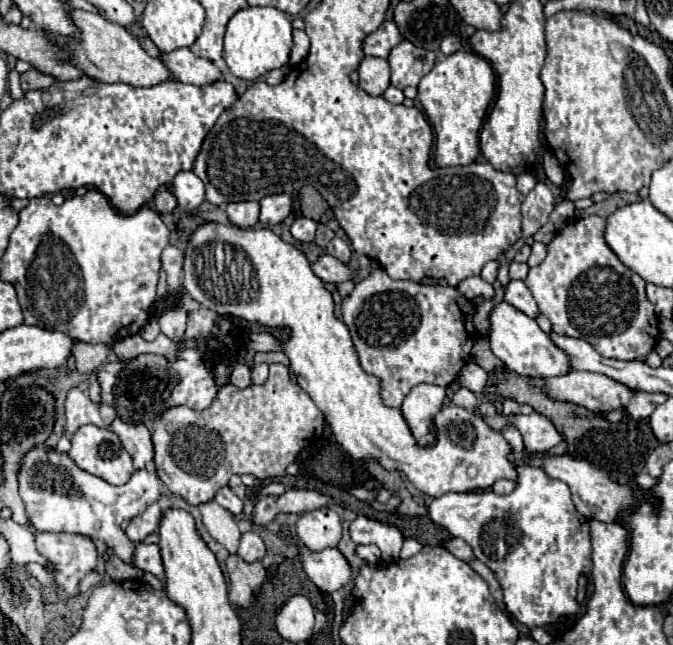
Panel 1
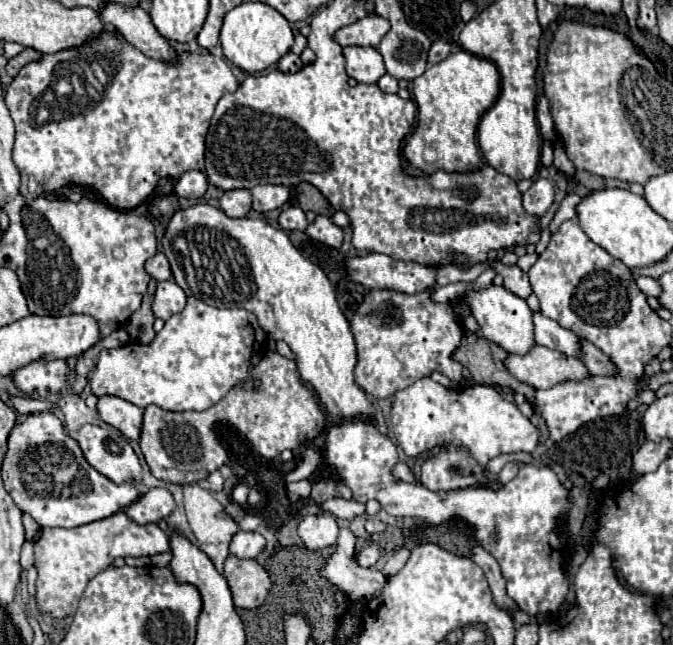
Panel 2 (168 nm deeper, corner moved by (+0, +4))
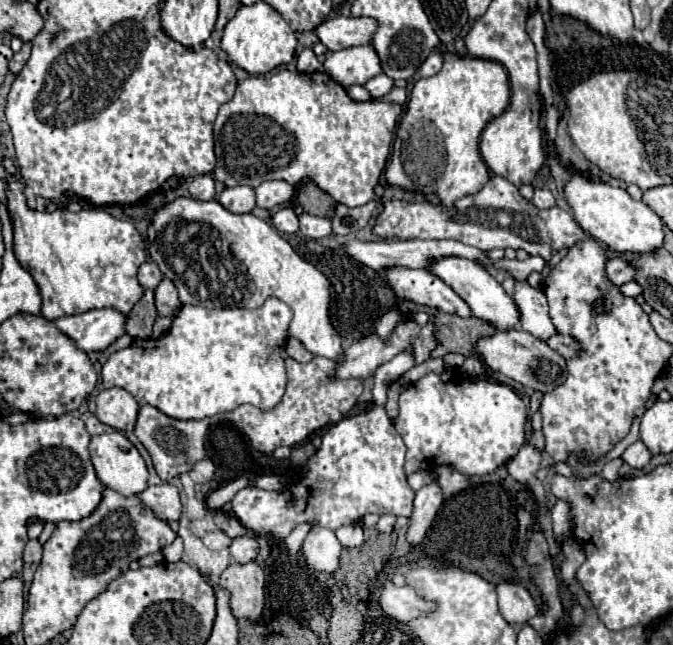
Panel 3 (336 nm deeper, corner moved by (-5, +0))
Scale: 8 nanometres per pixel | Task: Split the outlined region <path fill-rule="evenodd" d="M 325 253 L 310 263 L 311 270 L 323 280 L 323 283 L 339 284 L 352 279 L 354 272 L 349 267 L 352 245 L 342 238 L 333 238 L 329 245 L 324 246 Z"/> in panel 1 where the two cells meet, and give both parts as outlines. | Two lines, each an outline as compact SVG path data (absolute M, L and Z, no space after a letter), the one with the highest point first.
M333 238L329 245L324 246L326 254L334 256L340 260L342 264L349 264L351 262L352 245L342 238Z
M322 254L317 258L317 261L310 263L311 270L323 280L323 283L332 282L333 284L339 284L346 282L346 280L352 279L354 272L351 270L348 264L342 264L340 260L330 256L330 254Z

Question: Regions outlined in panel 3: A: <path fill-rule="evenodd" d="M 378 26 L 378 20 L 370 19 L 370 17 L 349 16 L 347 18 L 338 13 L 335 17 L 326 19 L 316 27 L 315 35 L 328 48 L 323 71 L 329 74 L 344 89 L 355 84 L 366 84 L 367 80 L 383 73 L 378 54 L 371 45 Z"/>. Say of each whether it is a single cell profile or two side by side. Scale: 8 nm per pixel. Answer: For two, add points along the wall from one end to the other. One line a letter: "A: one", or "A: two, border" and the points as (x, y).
A: two, border (370, 45), (354, 45), (328, 52)

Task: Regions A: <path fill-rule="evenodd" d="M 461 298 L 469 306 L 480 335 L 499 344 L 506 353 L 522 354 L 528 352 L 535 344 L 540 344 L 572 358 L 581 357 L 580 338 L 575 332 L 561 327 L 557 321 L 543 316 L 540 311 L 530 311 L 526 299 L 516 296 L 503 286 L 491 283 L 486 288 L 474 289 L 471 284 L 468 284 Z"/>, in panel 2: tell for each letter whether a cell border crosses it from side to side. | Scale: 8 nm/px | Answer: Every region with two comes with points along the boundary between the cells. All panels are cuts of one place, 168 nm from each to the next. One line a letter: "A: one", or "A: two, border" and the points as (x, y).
A: two, border (532, 311), (532, 337), (535, 343)

